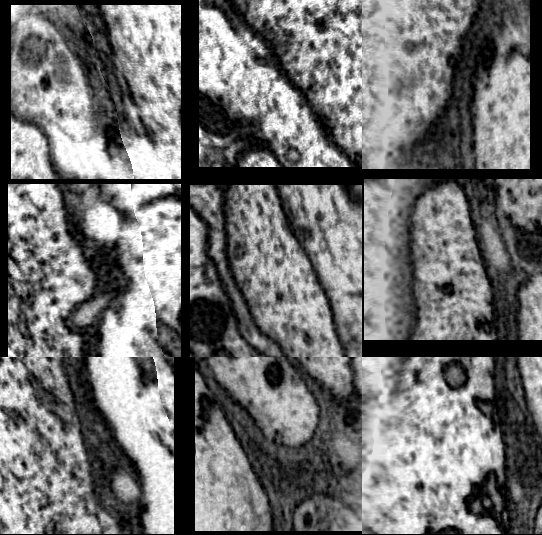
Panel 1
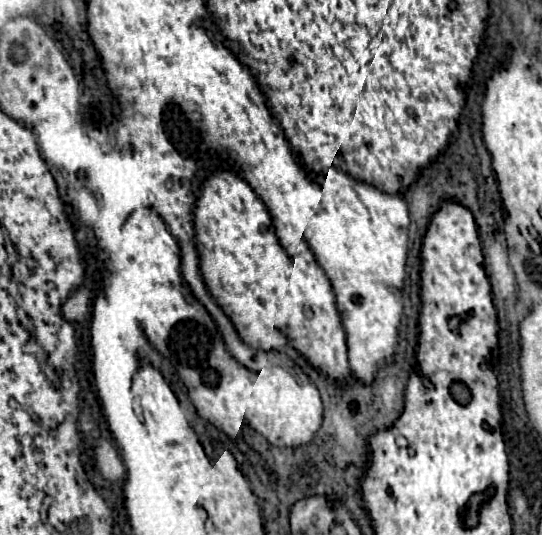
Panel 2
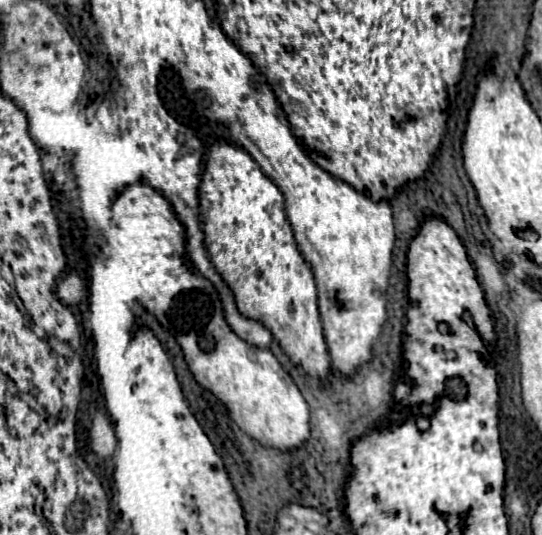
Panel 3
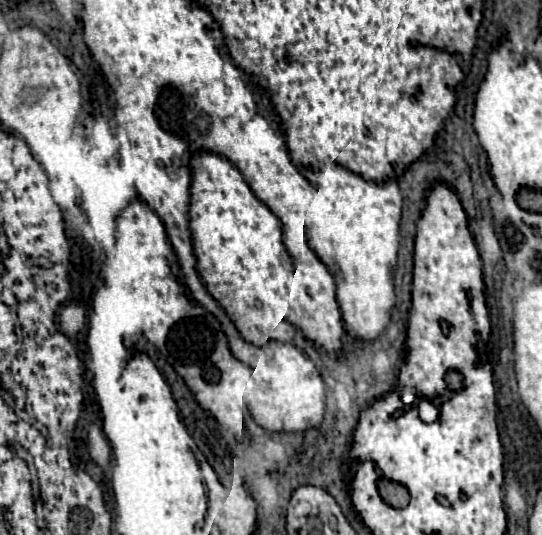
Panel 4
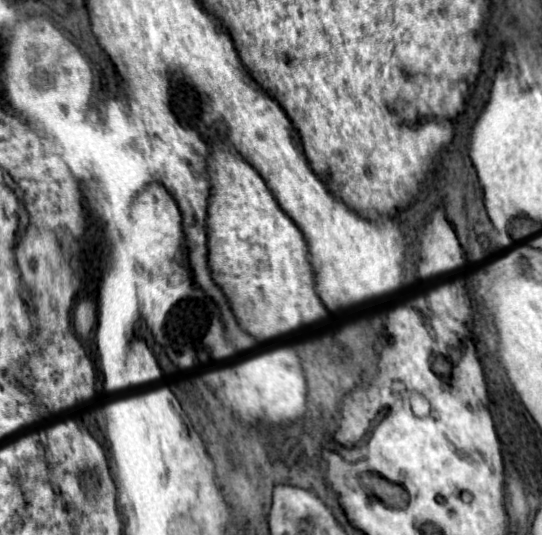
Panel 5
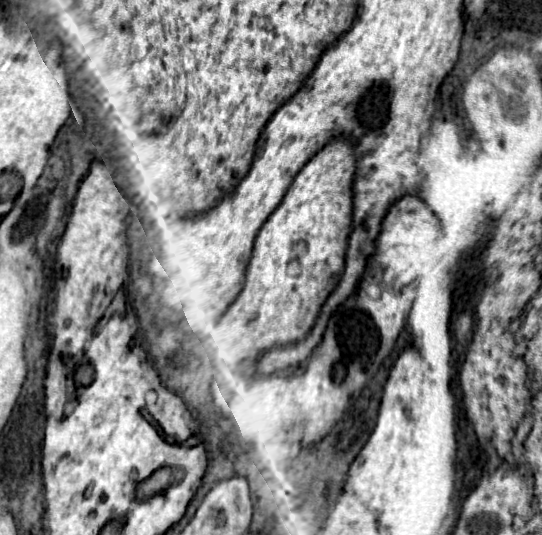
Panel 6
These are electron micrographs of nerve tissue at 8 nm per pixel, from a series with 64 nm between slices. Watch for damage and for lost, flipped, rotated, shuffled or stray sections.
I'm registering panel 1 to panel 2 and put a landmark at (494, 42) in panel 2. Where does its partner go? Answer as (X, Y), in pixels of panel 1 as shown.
(482, 12)

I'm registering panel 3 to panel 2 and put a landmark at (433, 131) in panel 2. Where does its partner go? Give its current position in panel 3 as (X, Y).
(421, 153)

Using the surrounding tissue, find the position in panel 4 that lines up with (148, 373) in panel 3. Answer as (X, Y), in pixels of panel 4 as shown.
(150, 404)

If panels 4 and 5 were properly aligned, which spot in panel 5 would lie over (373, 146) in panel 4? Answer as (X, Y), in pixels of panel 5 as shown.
(377, 189)

